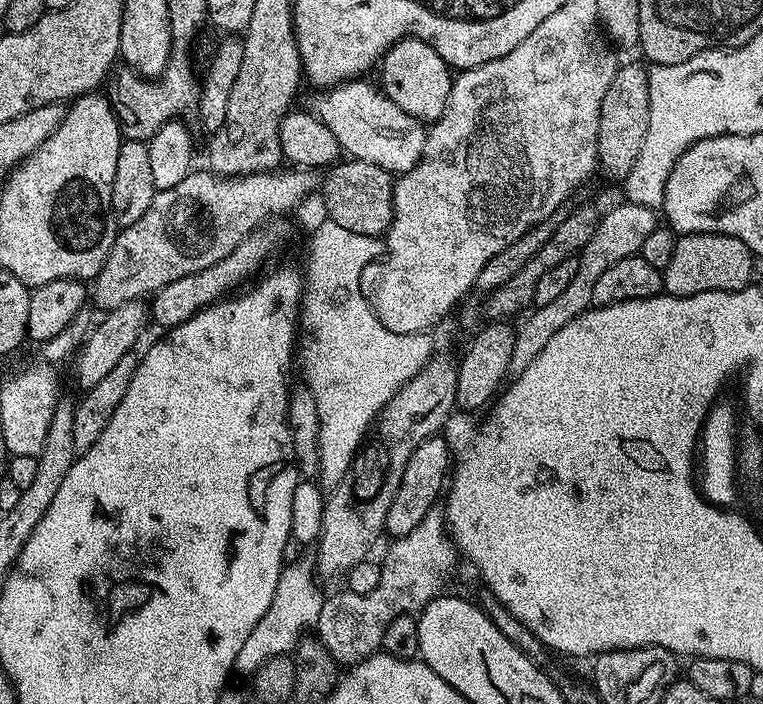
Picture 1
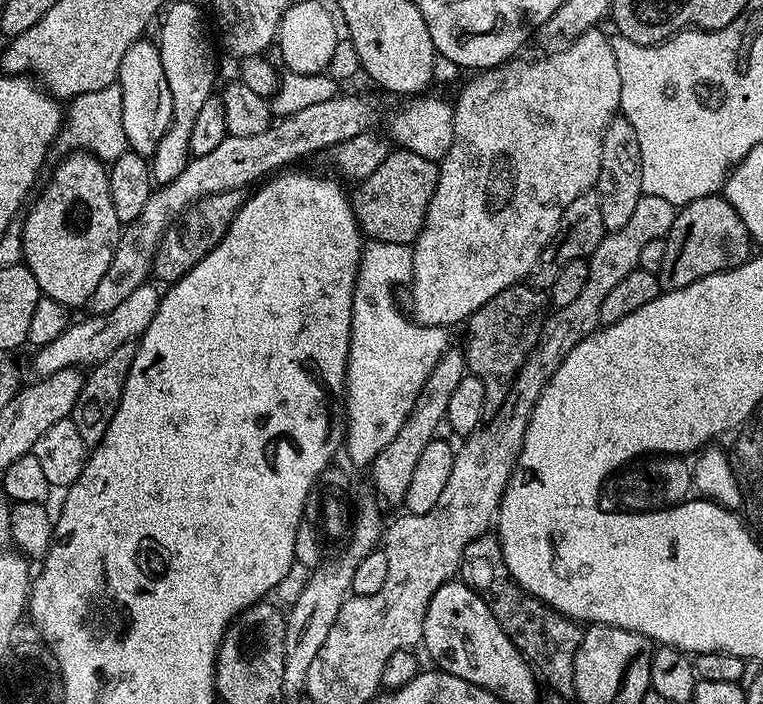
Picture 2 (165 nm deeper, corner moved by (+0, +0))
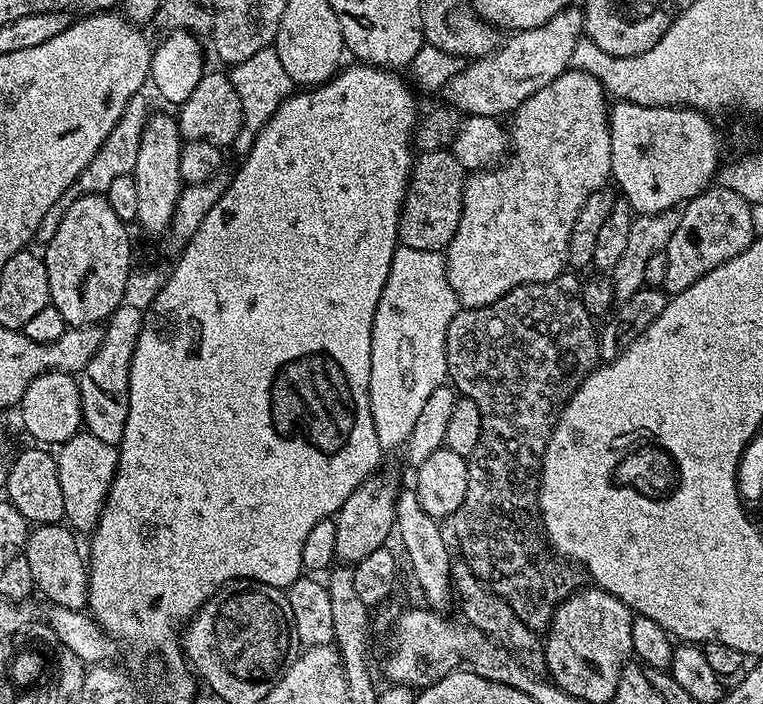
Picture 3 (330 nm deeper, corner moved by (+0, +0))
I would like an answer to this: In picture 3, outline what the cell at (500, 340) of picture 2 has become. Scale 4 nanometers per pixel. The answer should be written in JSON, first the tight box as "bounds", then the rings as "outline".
{"bounds":[446,270,600,634],"outline":[[[565,270],[560,273],[558,278],[550,282],[534,282],[533,284],[520,284],[514,290],[510,290],[502,298],[490,302],[481,308],[461,307],[456,313],[456,317],[450,322],[446,330],[446,366],[448,367],[447,379],[452,388],[465,400],[472,400],[474,406],[482,414],[482,434],[478,434],[478,446],[466,458],[468,462],[468,485],[466,486],[466,498],[462,498],[462,506],[450,517],[452,532],[456,535],[456,540],[460,543],[460,552],[463,563],[467,564],[468,569],[474,573],[485,586],[492,591],[526,626],[530,631],[540,634],[548,627],[552,621],[552,615],[556,613],[556,608],[567,596],[577,591],[576,576],[571,572],[569,565],[563,559],[557,557],[551,547],[546,543],[546,537],[542,531],[542,525],[538,519],[538,493],[540,490],[540,461],[544,459],[544,451],[548,445],[548,439],[552,433],[552,428],[556,424],[556,418],[560,415],[565,404],[576,393],[576,388],[591,374],[592,369],[597,367],[600,360],[600,342],[598,339],[598,328],[595,328],[594,317],[586,310],[586,306],[580,297],[581,277],[575,271]]]}

